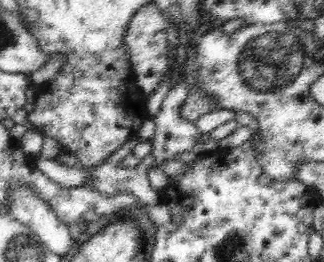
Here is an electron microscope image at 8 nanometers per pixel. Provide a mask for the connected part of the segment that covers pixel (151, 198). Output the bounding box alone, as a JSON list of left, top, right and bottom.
[85,136,159,205]

